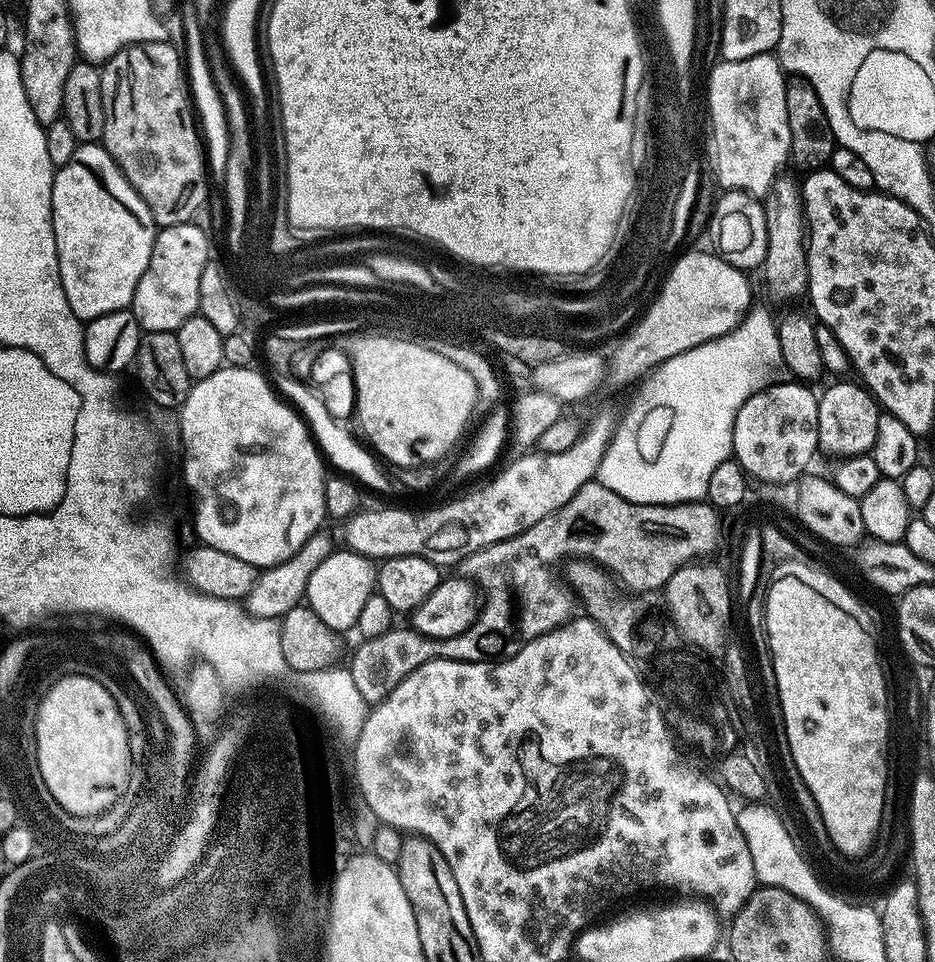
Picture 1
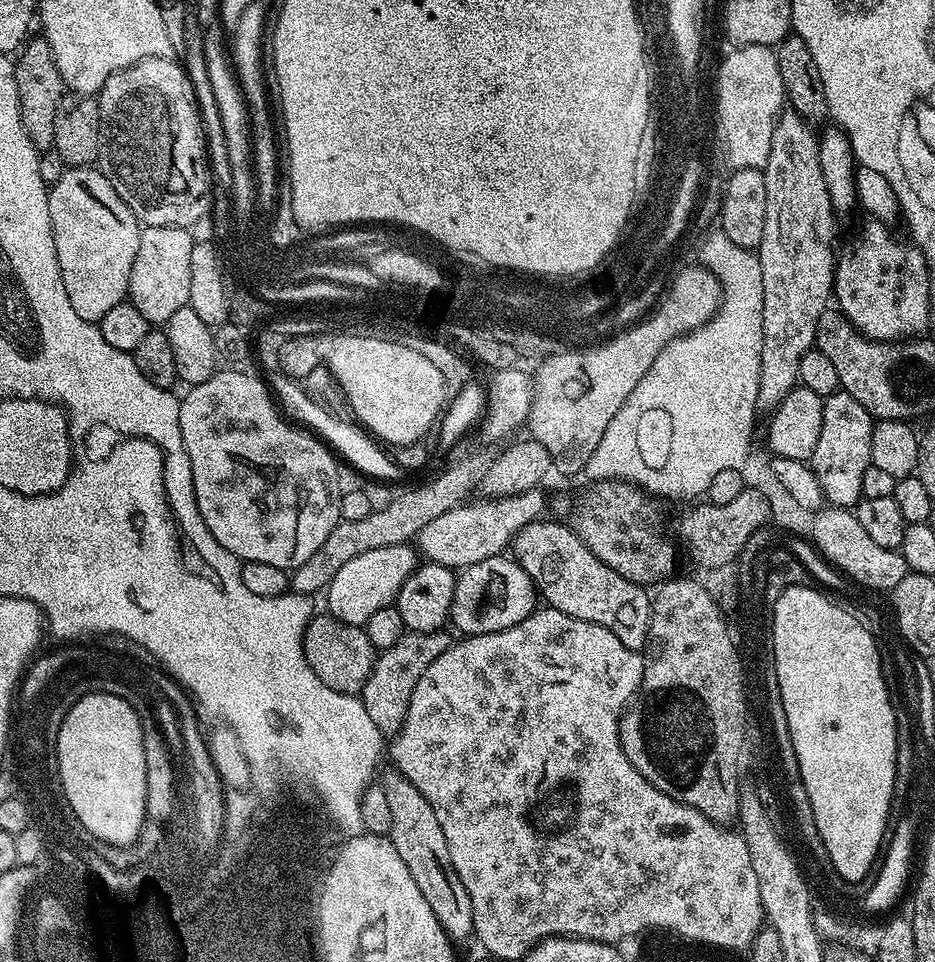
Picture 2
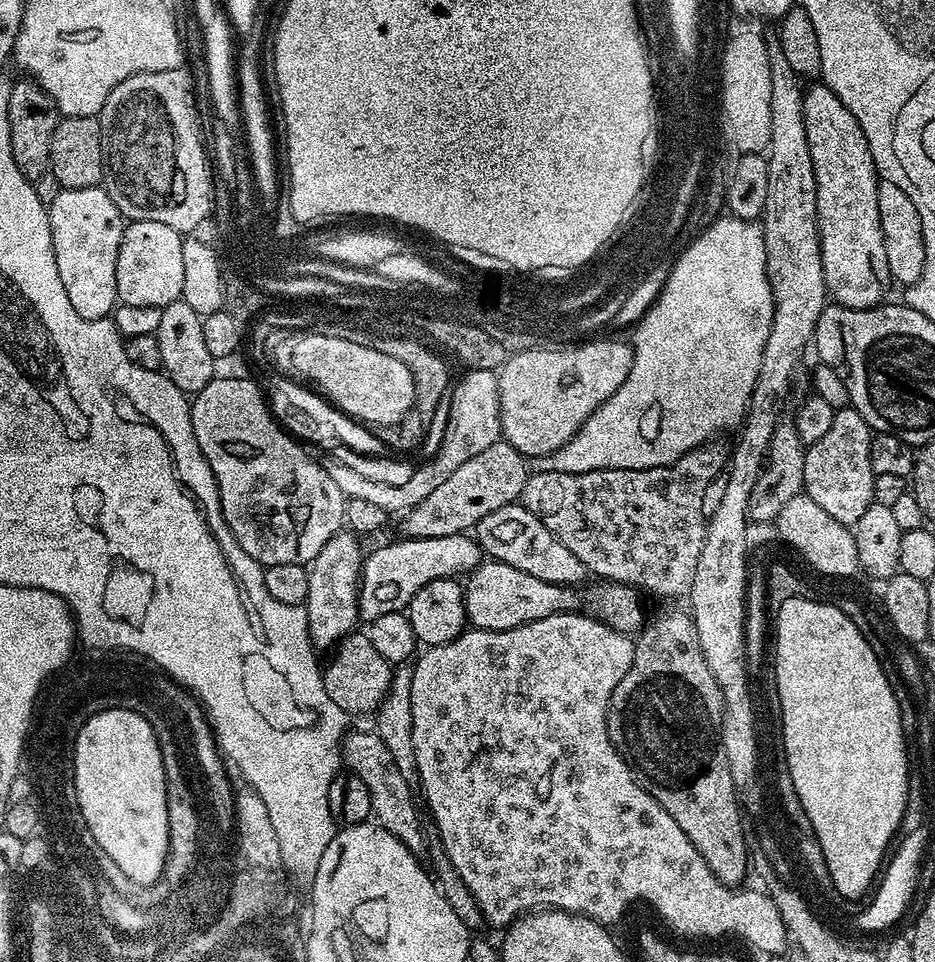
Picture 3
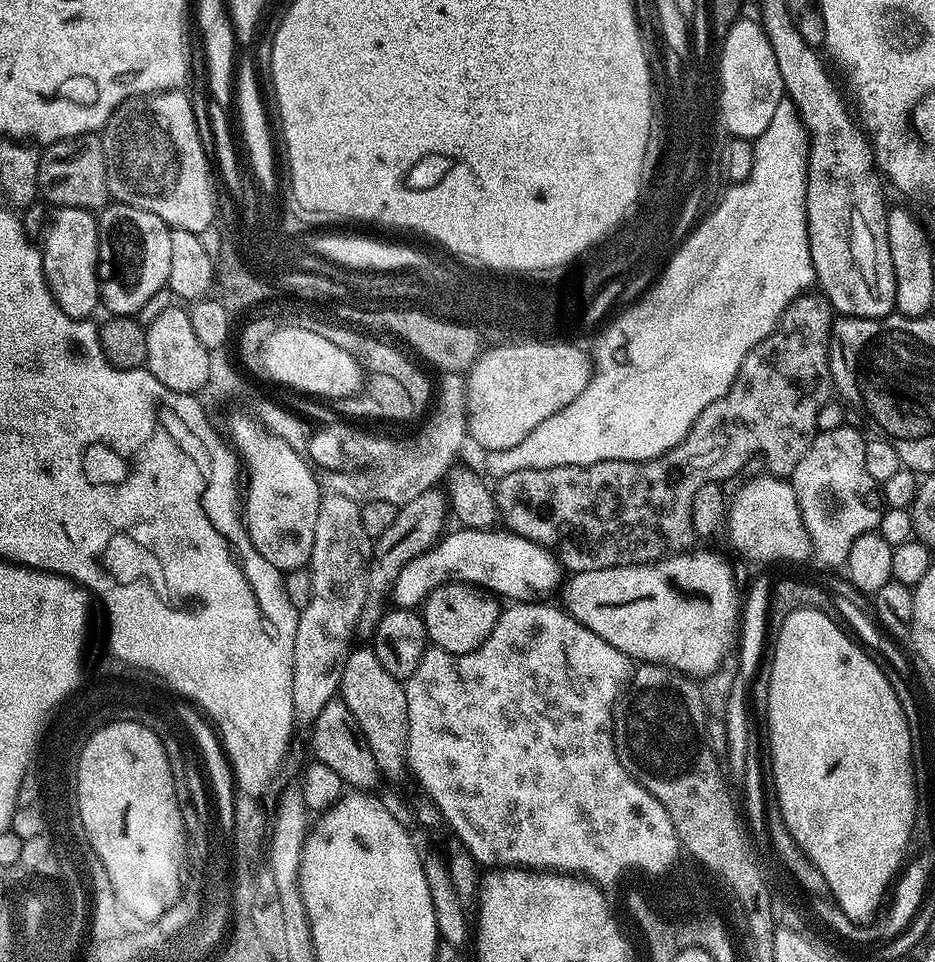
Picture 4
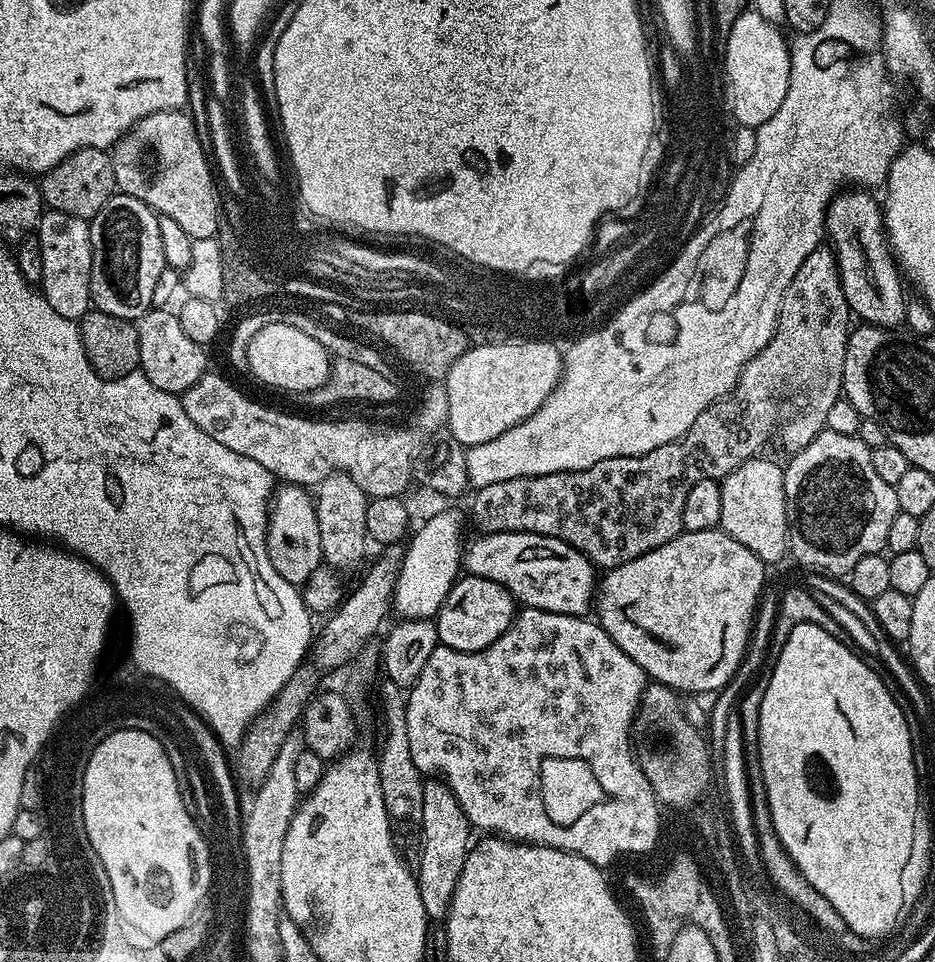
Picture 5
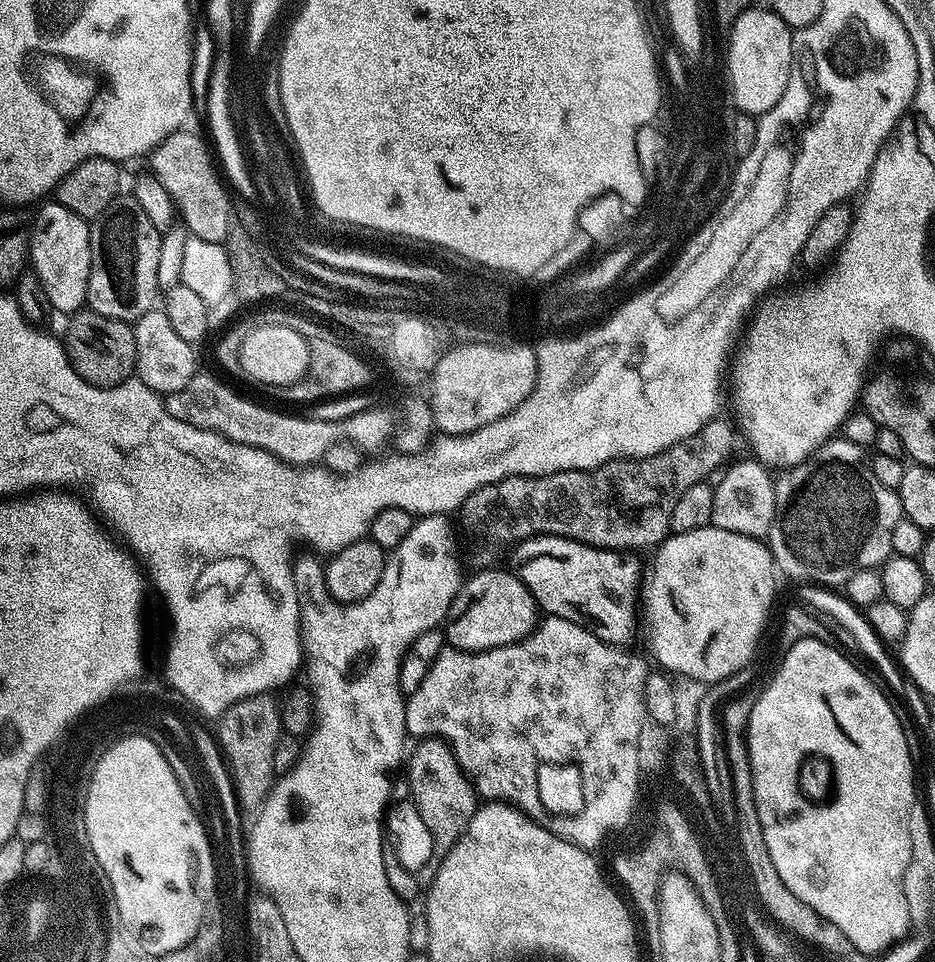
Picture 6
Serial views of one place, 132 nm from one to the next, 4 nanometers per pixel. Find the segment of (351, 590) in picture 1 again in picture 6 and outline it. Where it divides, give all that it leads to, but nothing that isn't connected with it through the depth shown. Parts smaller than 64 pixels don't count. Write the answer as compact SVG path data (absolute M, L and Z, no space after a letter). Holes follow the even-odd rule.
M533 536L531 540L520 541L516 552L512 556L511 567L518 570L520 580L530 590L530 594L536 600L537 609L548 616L557 616L563 620L569 620L575 624L581 624L583 628L589 628L600 640L605 640L608 644L617 646L628 646L632 640L632 635L636 632L636 612L638 616L638 601L642 596L642 572L640 576L639 555L630 552L611 552L608 548L595 548L589 544L583 544L577 540L568 540L564 536Z

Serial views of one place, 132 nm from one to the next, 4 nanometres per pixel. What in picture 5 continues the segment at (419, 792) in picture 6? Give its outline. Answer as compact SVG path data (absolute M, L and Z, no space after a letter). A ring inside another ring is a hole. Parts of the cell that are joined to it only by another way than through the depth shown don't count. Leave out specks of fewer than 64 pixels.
M425 779L424 786L425 796L422 798L421 816L418 821L418 827L424 831L424 845L420 848L418 883L422 894L422 906L429 921L436 922L436 920L443 921L447 917L448 904L458 886L462 866L468 857L470 847L468 835L473 835L474 829L468 823L458 798L454 798L454 794L443 779Z

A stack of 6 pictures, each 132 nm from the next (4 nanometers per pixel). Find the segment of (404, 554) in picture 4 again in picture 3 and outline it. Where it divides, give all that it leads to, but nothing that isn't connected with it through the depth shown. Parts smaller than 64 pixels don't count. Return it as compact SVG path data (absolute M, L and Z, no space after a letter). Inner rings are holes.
M506 442L486 446L482 454L474 454L470 462L462 462L442 486L430 490L422 502L403 513L399 535L409 540L459 536L476 527L486 514L499 507L517 503L523 494L524 483L530 475L529 465L520 451Z

